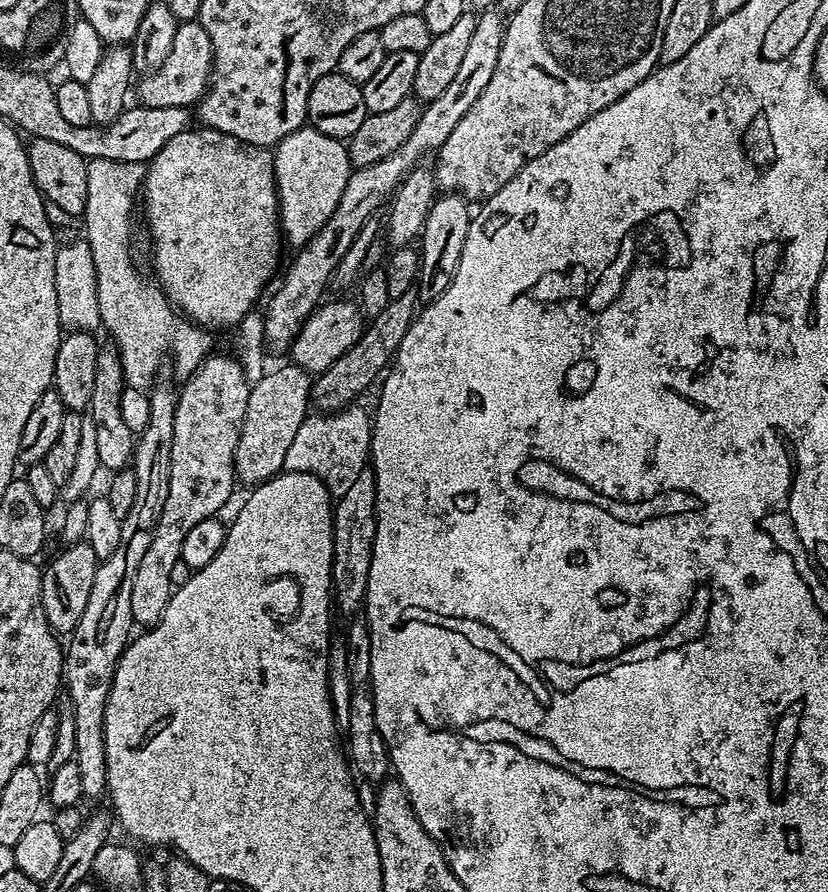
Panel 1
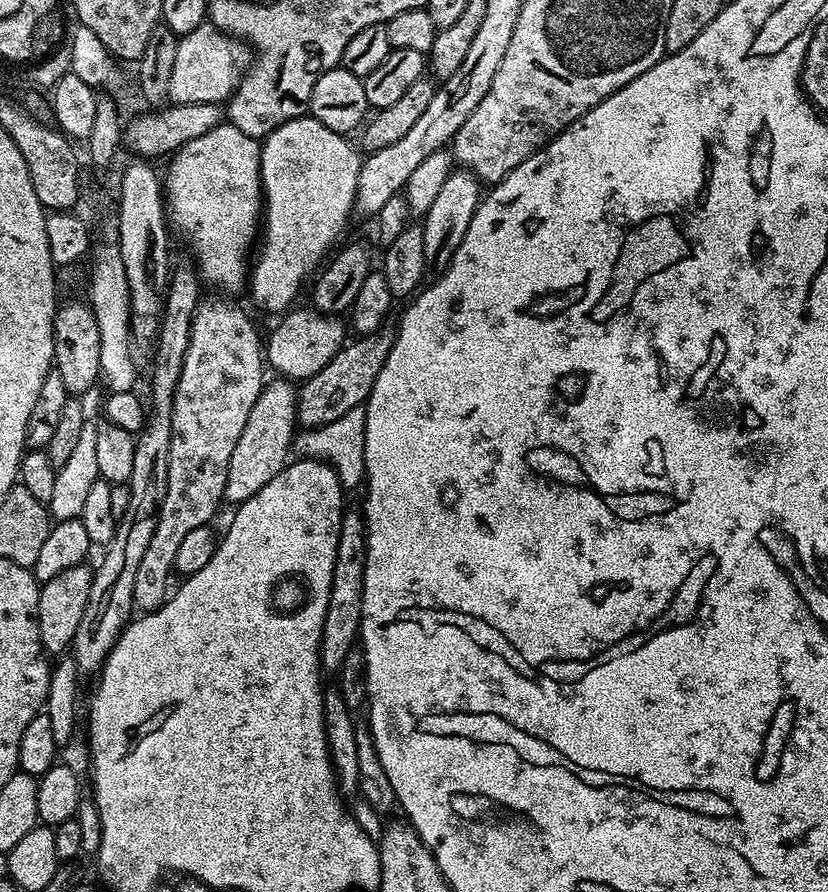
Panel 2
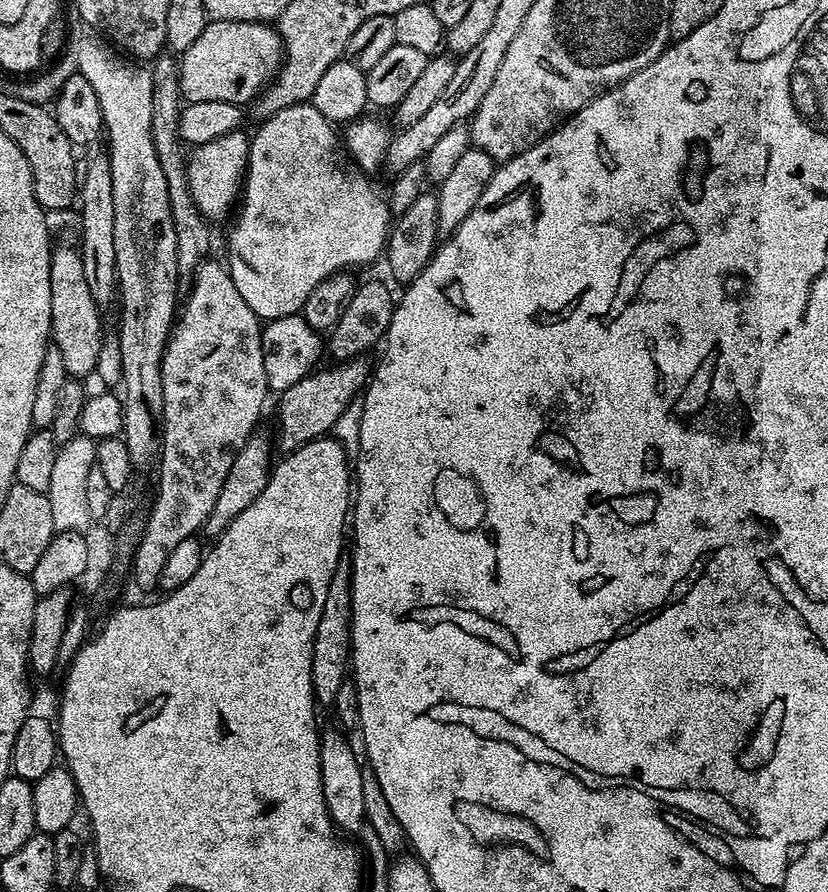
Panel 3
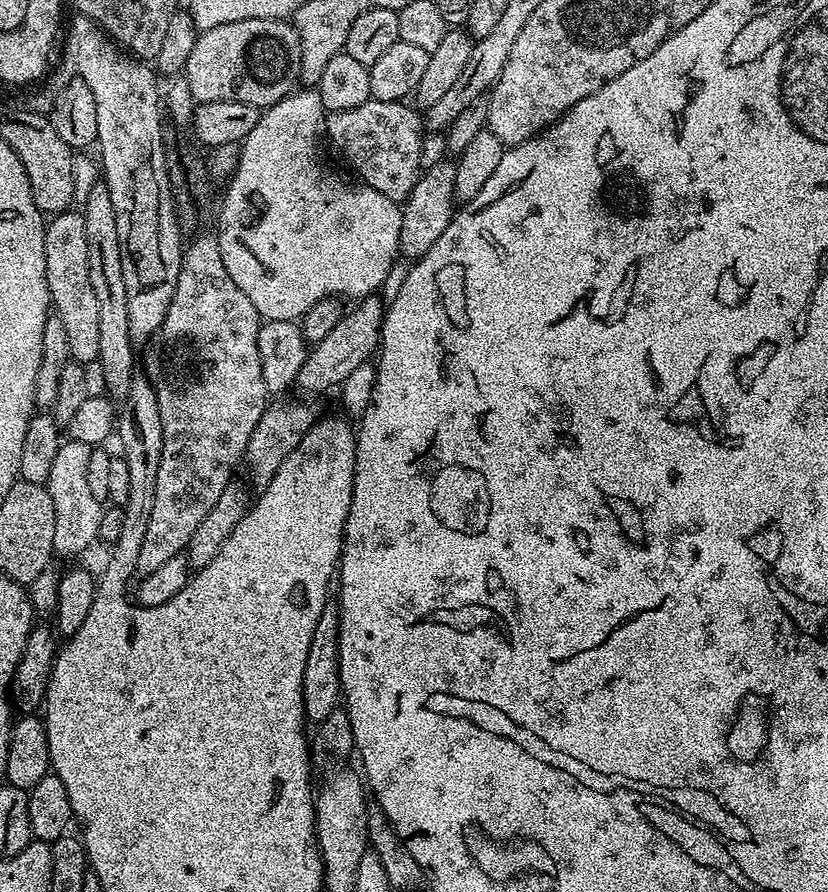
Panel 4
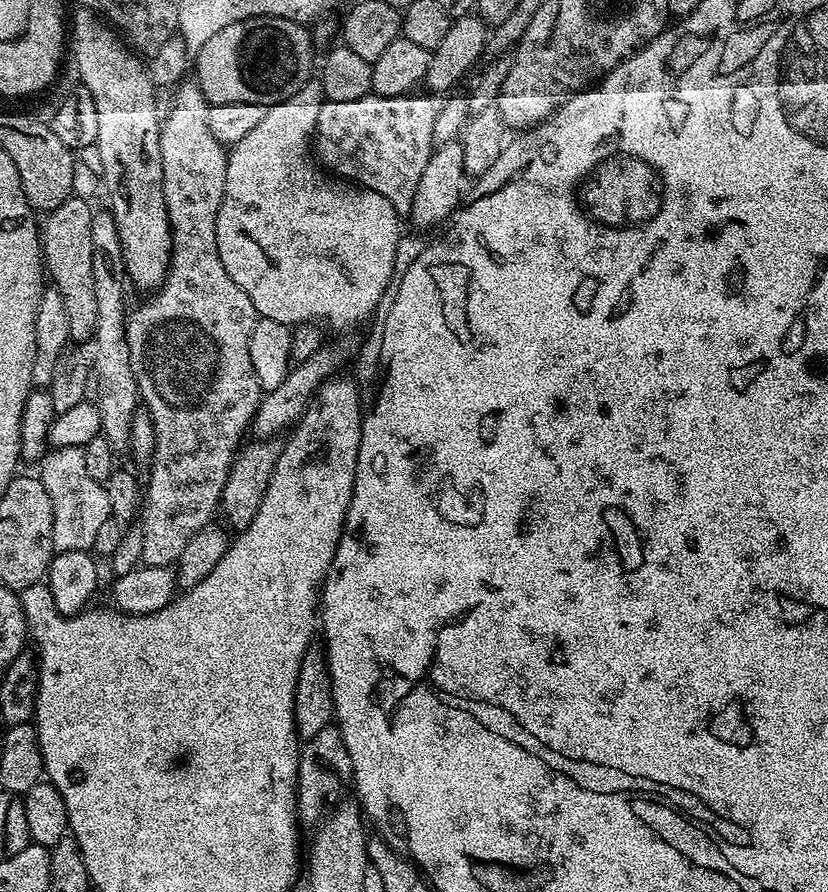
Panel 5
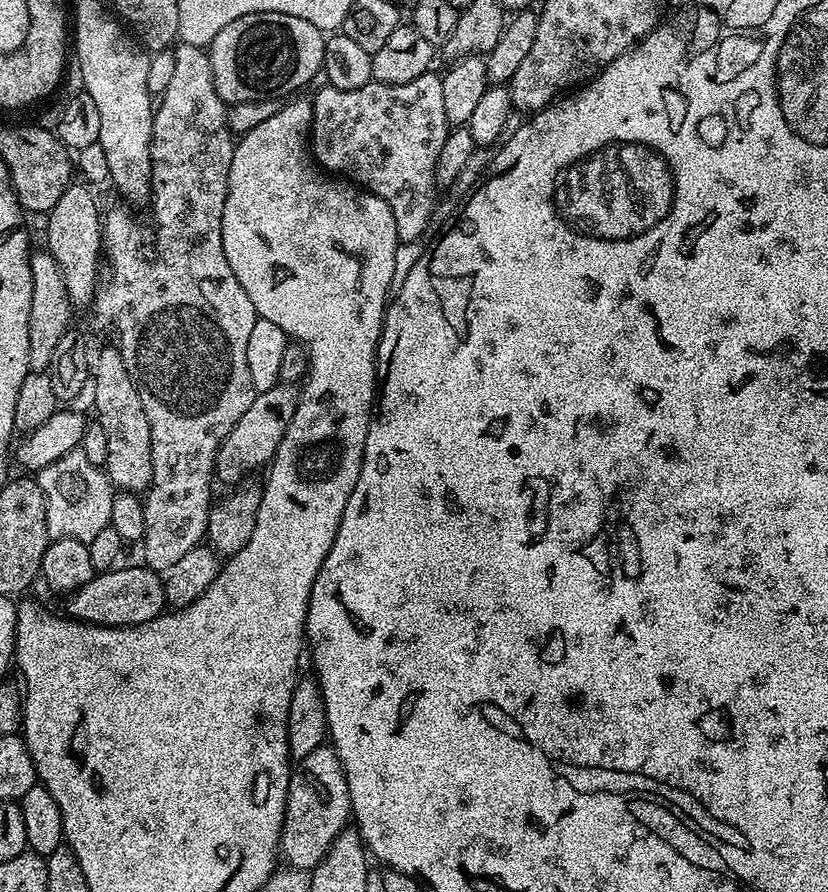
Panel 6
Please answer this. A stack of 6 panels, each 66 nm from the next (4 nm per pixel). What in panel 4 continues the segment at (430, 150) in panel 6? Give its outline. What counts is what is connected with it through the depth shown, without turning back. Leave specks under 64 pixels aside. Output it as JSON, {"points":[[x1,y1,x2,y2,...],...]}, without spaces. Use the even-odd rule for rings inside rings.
{"points":[[371,99,354,106,354,110,331,113,326,120,326,140,357,172,359,179,386,198,404,202,422,172,420,159,426,139,426,124,411,103]]}

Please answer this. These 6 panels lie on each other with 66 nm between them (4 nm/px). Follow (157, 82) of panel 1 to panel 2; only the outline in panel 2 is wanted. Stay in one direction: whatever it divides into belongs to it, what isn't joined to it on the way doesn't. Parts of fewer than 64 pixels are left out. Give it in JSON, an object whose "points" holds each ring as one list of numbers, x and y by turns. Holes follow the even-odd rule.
{"points":[[210,22,200,24,190,34,179,37,174,54,174,70,170,73,168,98,173,104,203,104,219,105,227,101,236,91,240,80,249,69,252,52,243,40,235,36,227,36]]}

